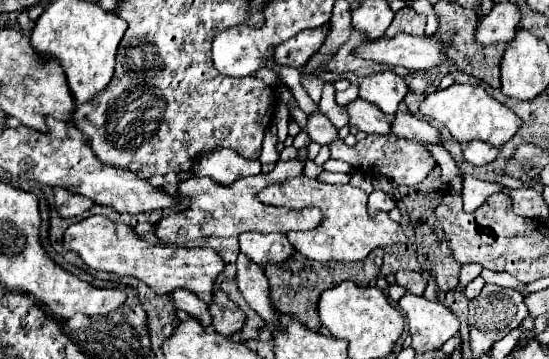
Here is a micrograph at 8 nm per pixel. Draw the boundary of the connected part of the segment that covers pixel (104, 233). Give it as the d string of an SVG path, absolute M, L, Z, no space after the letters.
M92 215L88 219L82 219L74 225L70 225L64 233L62 245L64 245L64 249L74 251L88 267L92 267L96 271L136 277L160 295L168 295L176 289L176 293L172 293L176 309L198 319L200 325L204 325L204 327L210 325L212 319L208 313L208 305L204 305L204 301L206 303L212 301L214 281L216 281L218 273L224 269L224 261L212 249L178 247L178 245L148 245L132 231L132 227L128 227L124 223L114 223L114 221L106 219L104 215Z

